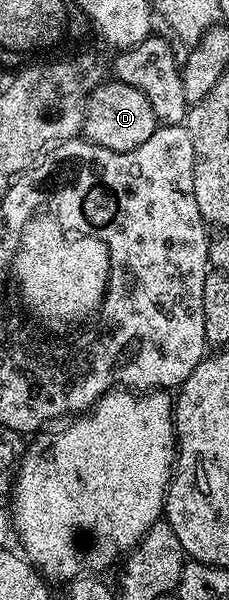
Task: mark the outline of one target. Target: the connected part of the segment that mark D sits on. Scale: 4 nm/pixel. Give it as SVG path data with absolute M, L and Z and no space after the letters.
M115 79L105 80L96 86L88 106L84 112L83 136L94 145L101 145L110 151L125 153L134 151L134 147L142 147L150 135L158 128L154 115L154 107L150 107L150 99L138 91L138 87L130 87Z

